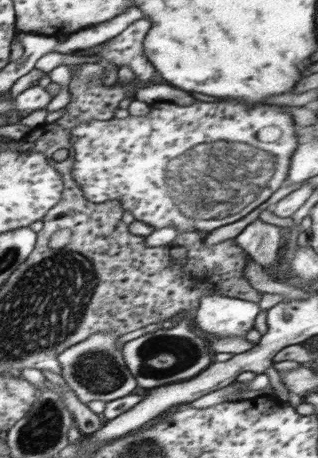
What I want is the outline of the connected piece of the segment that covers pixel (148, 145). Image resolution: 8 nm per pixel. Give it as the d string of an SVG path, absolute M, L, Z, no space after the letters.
M199 100L189 105L159 102L150 108L144 117L90 121L70 133L76 150L72 173L88 201L101 204L118 199L125 211L155 230L172 226L180 234L198 230L209 233L222 225L234 225L234 221L246 221L254 209L262 209L286 185L286 172L300 143L298 121L294 121L290 109L274 109L274 105L210 105Z

